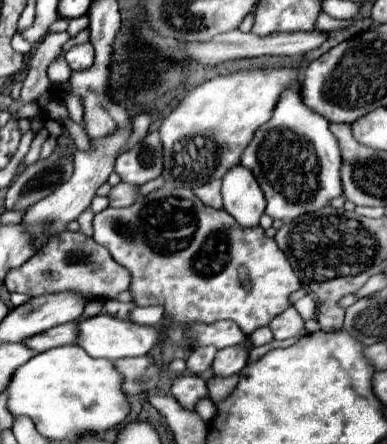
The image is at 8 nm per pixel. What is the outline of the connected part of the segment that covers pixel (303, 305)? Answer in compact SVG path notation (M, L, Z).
M312 296L300 298L298 302L294 302L294 306L302 314L302 318L306 318L306 320L310 320L310 318L316 316L316 300Z

